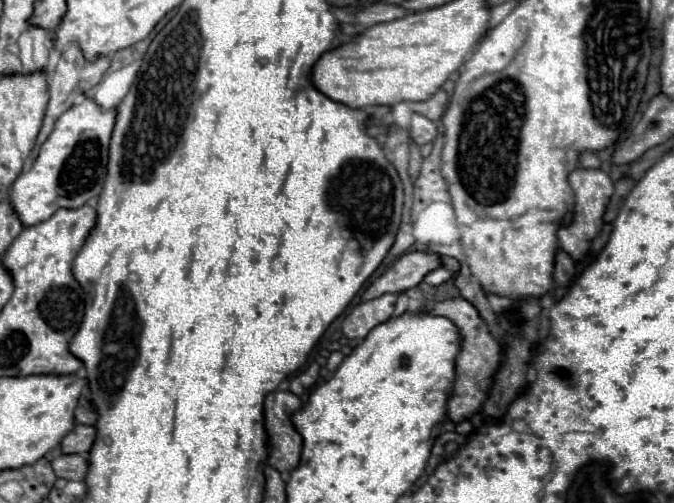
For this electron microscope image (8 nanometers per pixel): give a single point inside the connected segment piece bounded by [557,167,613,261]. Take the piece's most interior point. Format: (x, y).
(593, 187)

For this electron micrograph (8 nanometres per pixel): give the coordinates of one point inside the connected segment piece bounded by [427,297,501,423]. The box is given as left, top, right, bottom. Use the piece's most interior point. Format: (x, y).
(479, 356)

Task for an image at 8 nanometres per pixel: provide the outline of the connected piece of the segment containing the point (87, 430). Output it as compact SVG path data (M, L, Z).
M75 425L71 429L71 433L67 433L67 437L63 437L61 451L65 455L71 455L71 453L85 455L85 453L89 453L89 449L93 445L93 439L95 439L95 427Z

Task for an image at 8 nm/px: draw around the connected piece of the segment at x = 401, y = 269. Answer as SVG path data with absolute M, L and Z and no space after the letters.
M405 253L391 265L391 269L387 269L379 279L373 281L373 285L361 295L361 301L369 301L385 293L403 293L411 287L417 287L425 279L425 275L429 275L441 265L443 263L439 253Z

